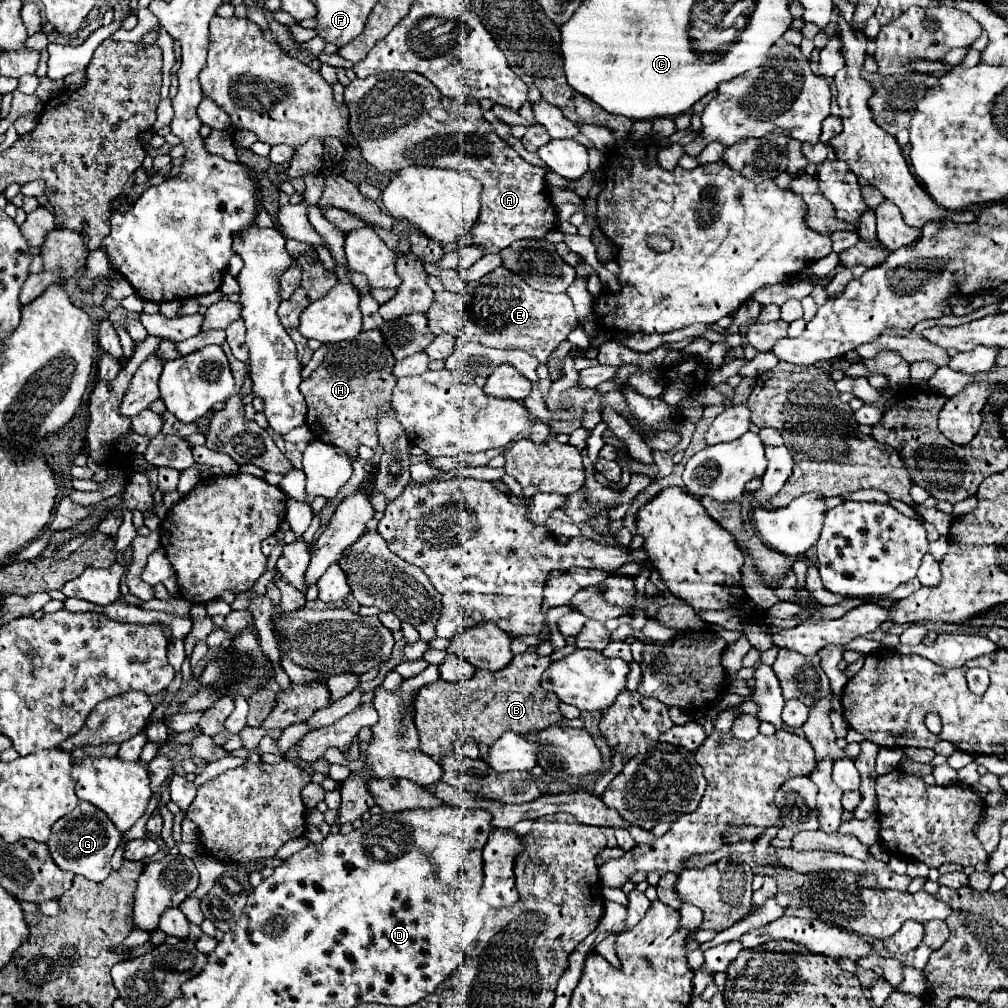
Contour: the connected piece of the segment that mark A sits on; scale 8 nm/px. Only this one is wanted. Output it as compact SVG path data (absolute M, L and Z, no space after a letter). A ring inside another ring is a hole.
M377 73L365 79L353 79L345 87L345 101L351 111L351 135L359 143L359 149L369 165L377 171L401 171L409 165L427 165L427 167L443 167L465 171L471 177L477 177L483 185L481 191L481 215L479 223L473 231L473 243L481 245L485 253L499 253L503 247L509 247L517 239L539 239L547 231L557 227L557 213L551 203L543 199L547 191L545 171L537 165L521 159L483 119L483 111L479 103L471 103L465 99L447 99L439 93L439 89L419 73ZM433 107L443 107L447 111L445 121L435 121L429 111Z

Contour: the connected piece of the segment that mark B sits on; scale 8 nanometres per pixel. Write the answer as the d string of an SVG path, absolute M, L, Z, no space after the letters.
M531 645L525 653L515 655L511 665L495 673L477 669L475 675L463 683L451 683L451 681L439 679L439 683L421 687L413 699L413 705L415 705L413 721L419 733L419 751L433 757L435 761L443 761L443 757L455 751L455 743L461 739L493 745L505 731L517 731L523 735L531 735L559 721L561 719L559 699L551 691L545 691L541 685L541 673L551 665L551 657L539 655L537 649L539 649L537 645Z

